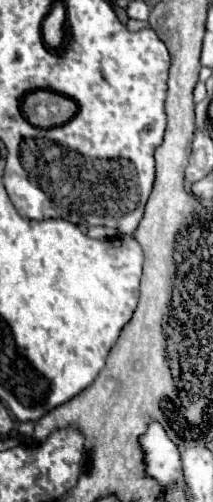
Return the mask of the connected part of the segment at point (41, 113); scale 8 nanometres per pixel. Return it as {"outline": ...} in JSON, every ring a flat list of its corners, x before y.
{"outline":[[27,94,23,100,25,118,39,128,53,128,69,122,77,114,77,104,51,104,51,94]]}

